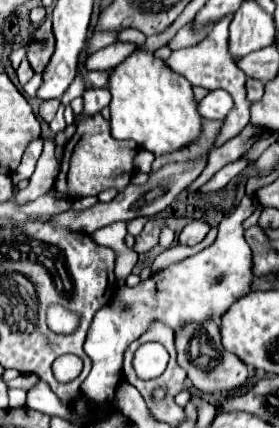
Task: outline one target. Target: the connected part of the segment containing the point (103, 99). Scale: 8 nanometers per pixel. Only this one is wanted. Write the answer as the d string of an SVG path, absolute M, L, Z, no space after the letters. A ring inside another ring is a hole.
M100 87L100 89L86 89L84 91L84 115L94 115L98 111L102 111L108 103L110 103L110 91L108 87Z

